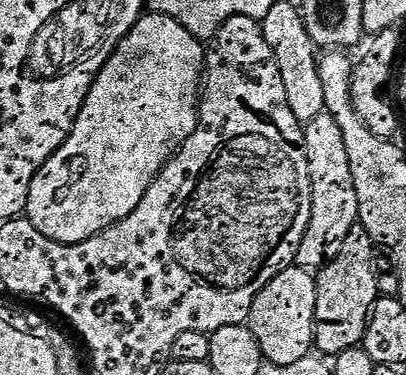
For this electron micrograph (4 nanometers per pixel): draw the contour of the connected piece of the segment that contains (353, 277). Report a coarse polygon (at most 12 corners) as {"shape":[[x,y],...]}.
{"shape":[[358,229],[316,275],[314,345],[359,346],[380,297]]}

